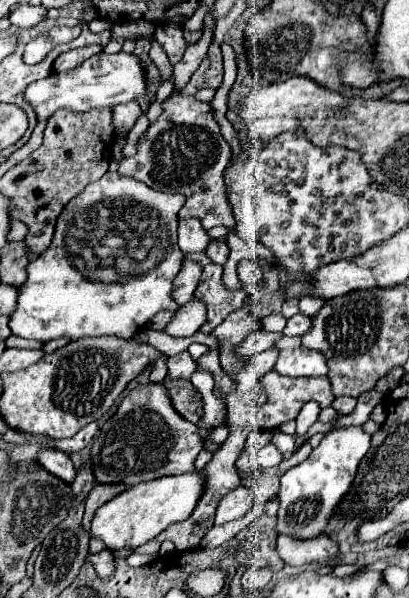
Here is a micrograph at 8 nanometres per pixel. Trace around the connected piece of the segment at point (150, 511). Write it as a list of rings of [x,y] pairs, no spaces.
[[[199,472],[181,474],[181,476],[163,476],[151,482],[141,482],[131,486],[103,504],[91,522],[91,534],[101,538],[109,550],[119,548],[137,548],[155,536],[159,536],[167,526],[183,522],[195,510],[199,498],[205,490],[205,478]]]

